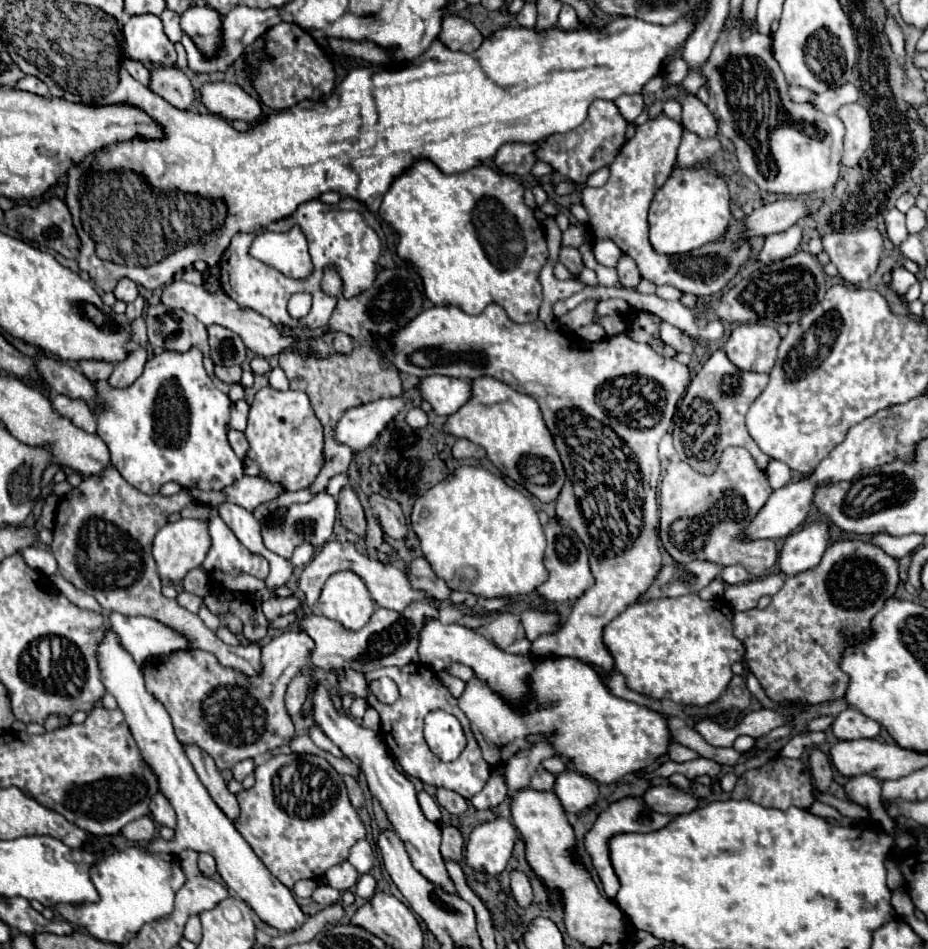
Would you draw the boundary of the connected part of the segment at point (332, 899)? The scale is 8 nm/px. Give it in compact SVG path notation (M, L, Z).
M320 885L314 893L312 893L312 899L316 901L316 903L320 903L320 905L332 905L332 903L336 903L336 901L340 901L340 893L336 891L336 889L332 889L330 885Z

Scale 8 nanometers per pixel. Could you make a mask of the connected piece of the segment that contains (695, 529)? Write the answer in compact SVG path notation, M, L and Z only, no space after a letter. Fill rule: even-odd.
M728 447L718 463L718 469L712 475L700 475L692 471L692 467L684 461L670 463L666 475L660 483L660 541L664 549L678 563L690 561L710 561L722 567L726 565L742 565L752 577L762 577L776 563L778 551L772 539L742 539L742 531L752 523L754 515L766 505L766 499L772 495L772 487L768 485L766 475L756 467L752 455L742 447Z

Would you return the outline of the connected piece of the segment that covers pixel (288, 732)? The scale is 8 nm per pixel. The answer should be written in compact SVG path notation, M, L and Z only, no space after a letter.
M286 631L274 639L270 639L268 643L262 645L262 675L254 675L254 679L250 679L248 675L242 675L240 671L234 671L232 667L222 667L218 663L218 659L214 659L214 655L210 655L208 651L194 651L194 649L184 649L184 651L174 651L170 655L164 655L164 657L156 657L152 661L148 661L144 665L144 679L146 679L146 689L166 707L166 711L170 713L172 717L172 725L174 725L174 731L176 731L176 737L180 743L196 743L198 747L202 747L204 751L208 751L208 755L216 761L216 767L222 771L222 769L232 769L238 761L242 759L248 759L248 757L258 757L258 755L264 755L268 749L276 749L280 745L286 745L292 737L294 737L294 725L292 725L292 719L290 715L286 713L286 707L284 707L284 693L286 693L286 687L290 683L290 679L304 667L308 665L308 653L310 649L314 647L312 639L302 633L302 631Z

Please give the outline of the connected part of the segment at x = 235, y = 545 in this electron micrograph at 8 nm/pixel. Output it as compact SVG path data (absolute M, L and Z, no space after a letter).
M220 517L208 519L208 533L212 545L202 563L202 569L206 573L222 569L228 571L230 575L250 573L262 581L268 577L268 561L260 555L250 553Z

